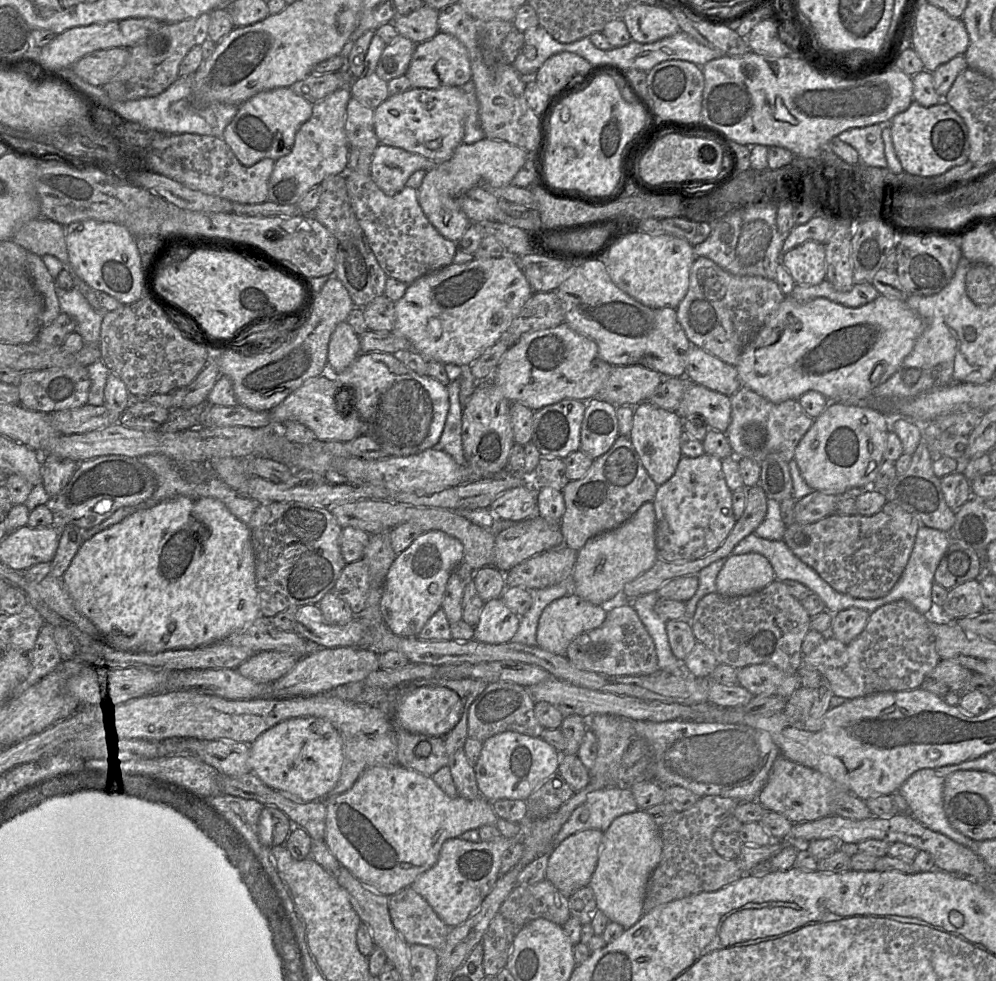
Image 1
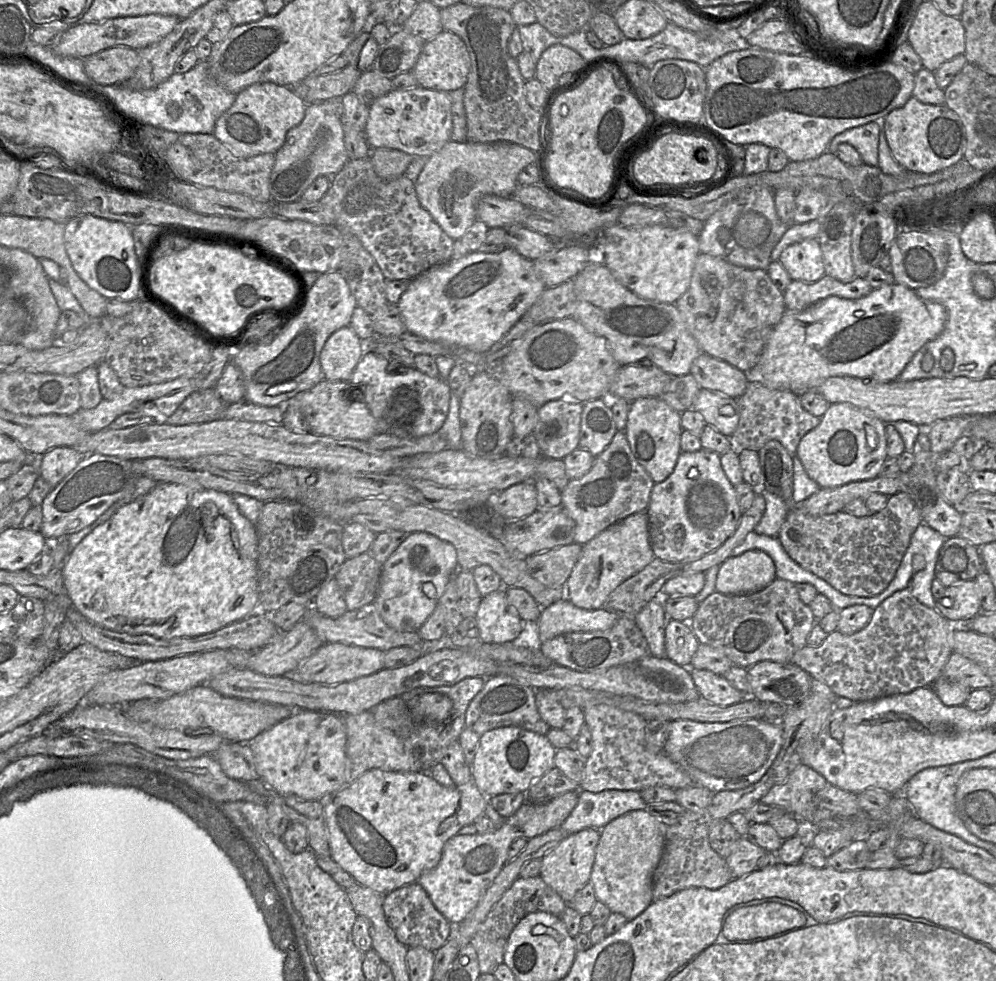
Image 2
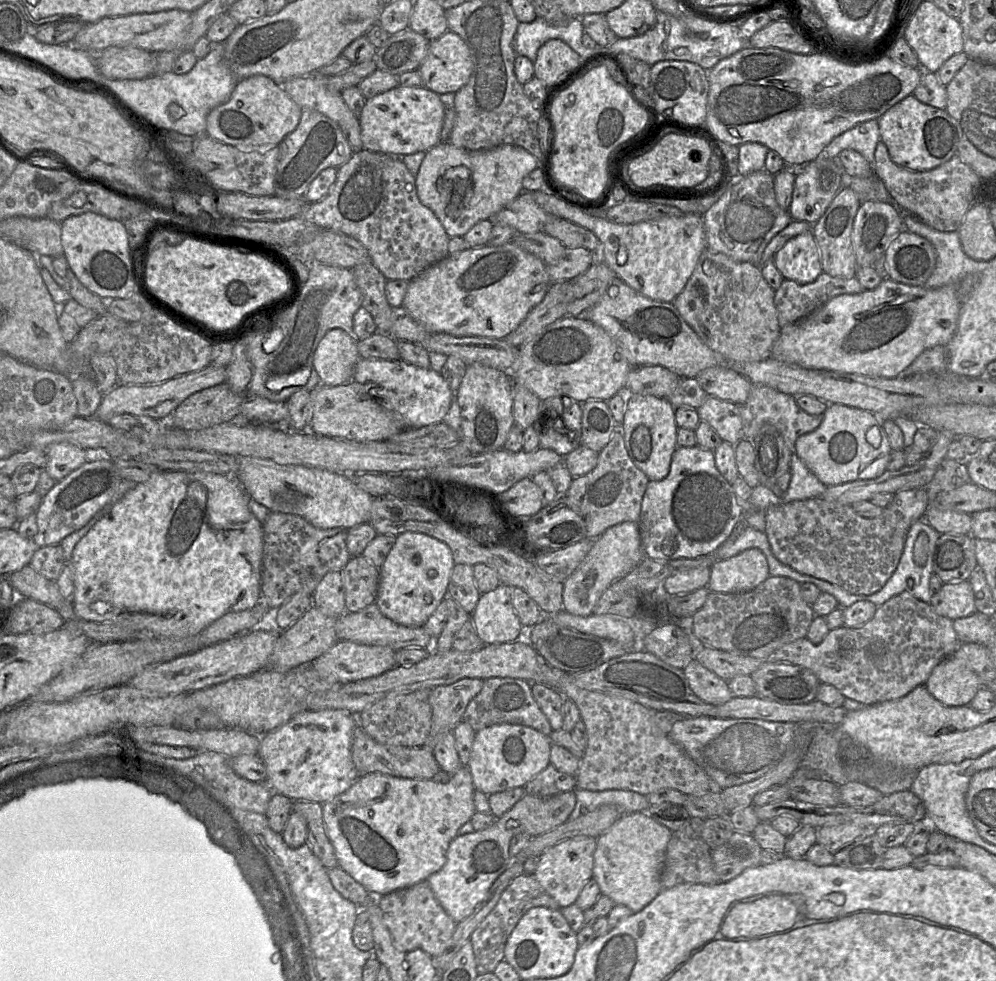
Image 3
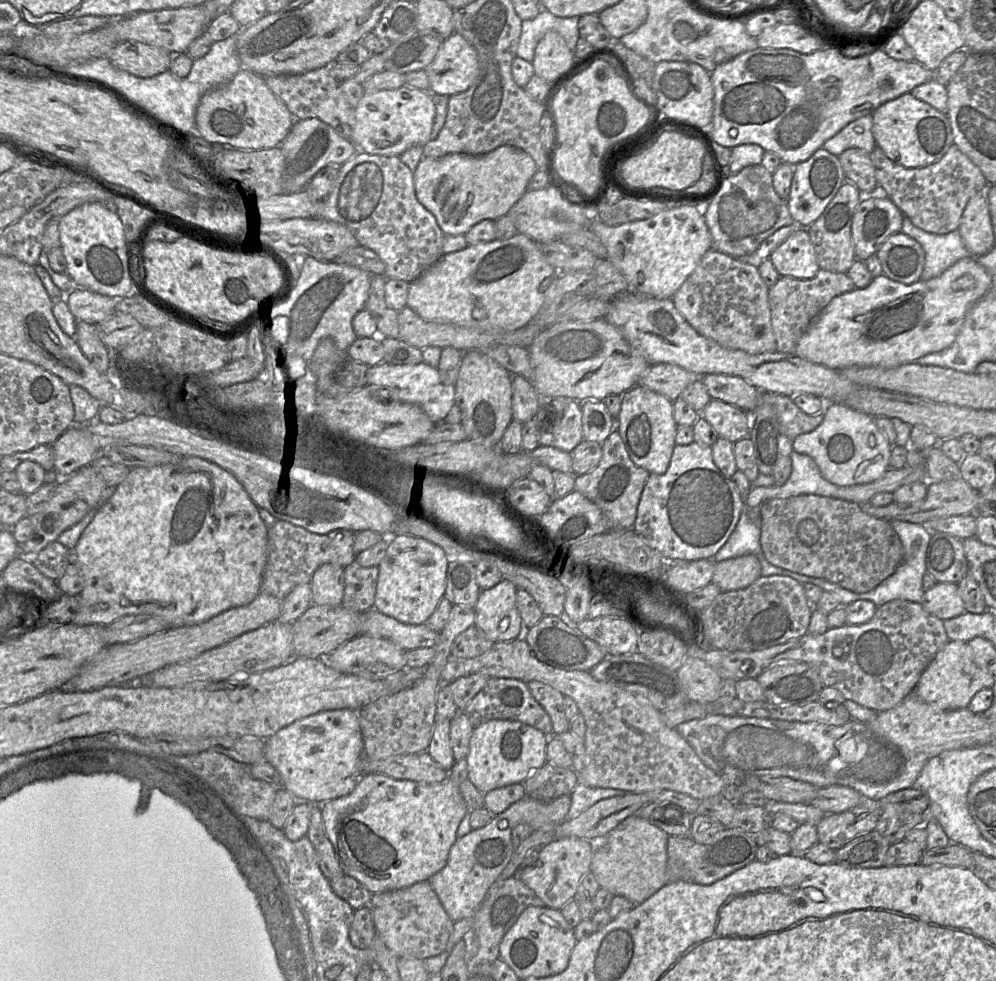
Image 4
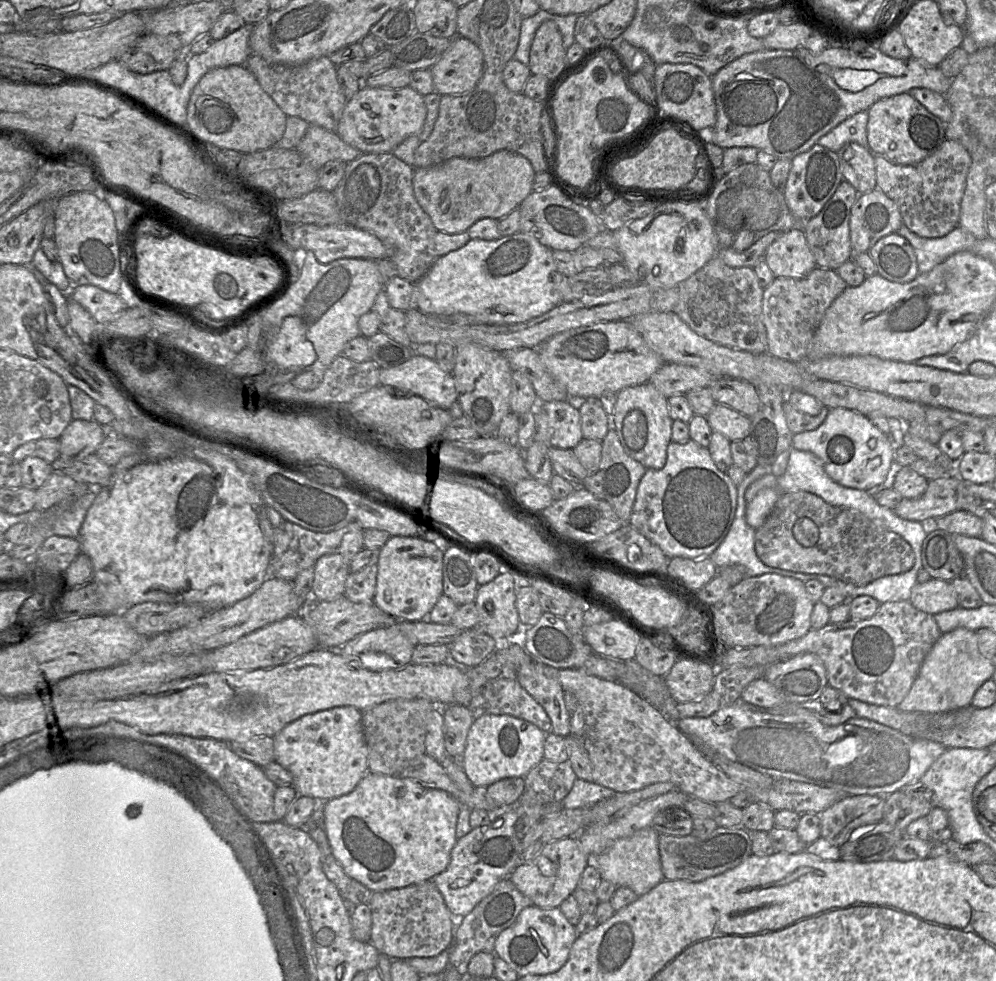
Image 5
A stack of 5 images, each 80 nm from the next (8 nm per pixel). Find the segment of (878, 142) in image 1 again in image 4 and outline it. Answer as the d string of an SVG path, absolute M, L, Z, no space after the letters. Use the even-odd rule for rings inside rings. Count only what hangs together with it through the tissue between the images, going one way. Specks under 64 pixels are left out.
M872 114L862 116L847 124L822 147L836 156L849 148L860 148L871 154L876 147L872 126Z

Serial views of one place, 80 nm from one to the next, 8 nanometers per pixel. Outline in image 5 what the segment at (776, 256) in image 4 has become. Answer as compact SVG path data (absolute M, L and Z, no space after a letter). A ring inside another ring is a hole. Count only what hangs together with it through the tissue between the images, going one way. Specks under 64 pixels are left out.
M801 225L782 232L768 247L764 260L775 277L802 278L817 266Z

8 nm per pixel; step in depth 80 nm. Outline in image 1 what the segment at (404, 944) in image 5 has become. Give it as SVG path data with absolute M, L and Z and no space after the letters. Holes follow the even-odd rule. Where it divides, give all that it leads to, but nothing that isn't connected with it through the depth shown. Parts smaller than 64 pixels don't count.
M411 887L390 896L388 907L394 927L408 945L421 944L439 950L446 942L451 927Z

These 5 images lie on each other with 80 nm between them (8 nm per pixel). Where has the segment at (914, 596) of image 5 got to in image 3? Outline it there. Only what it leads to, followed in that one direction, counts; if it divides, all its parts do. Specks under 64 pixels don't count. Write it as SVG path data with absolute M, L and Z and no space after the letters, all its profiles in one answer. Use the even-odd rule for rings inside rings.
M968 580L943 583L940 590L932 595L929 605L936 614L953 621L976 612L974 594Z

